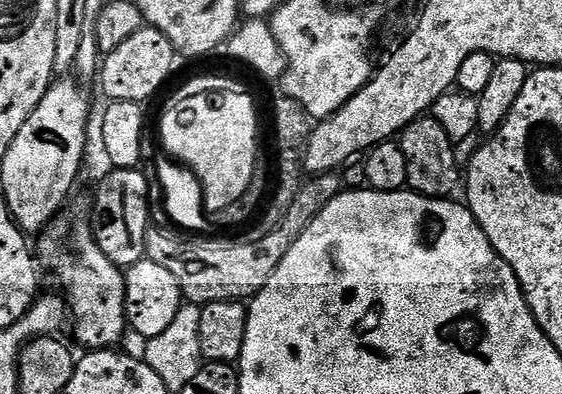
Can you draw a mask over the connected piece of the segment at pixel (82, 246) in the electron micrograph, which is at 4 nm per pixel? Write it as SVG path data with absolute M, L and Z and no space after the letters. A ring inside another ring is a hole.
M86 211L71 212L60 214L43 229L38 237L39 250L37 248L37 256L40 261L42 259L53 271L59 275L59 284L62 295L67 301L70 319L75 320L75 336L84 344L84 349L94 350L96 348L113 348L120 342L123 331L128 331L127 311L125 310L125 272L124 269L118 268L113 262L109 262L109 258L105 258L105 254L101 254L101 246L97 246L97 242L91 233L91 225L89 216Z

